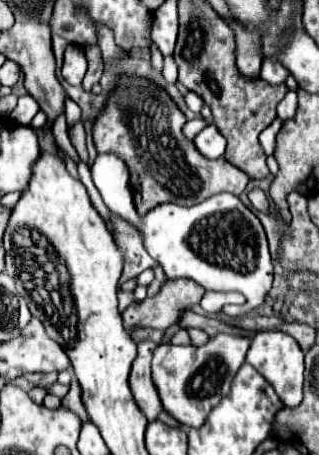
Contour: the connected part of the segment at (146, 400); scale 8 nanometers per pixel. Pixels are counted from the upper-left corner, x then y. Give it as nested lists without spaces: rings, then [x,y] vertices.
[[[144,339],[138,343],[138,355],[132,361],[132,371],[130,371],[130,389],[132,395],[138,403],[138,407],[142,409],[142,413],[148,417],[148,421],[154,421],[158,417],[158,413],[162,411],[162,403],[158,397],[158,391],[154,389],[152,377],[150,377],[150,361],[152,361],[152,353],[158,345],[150,339]]]

